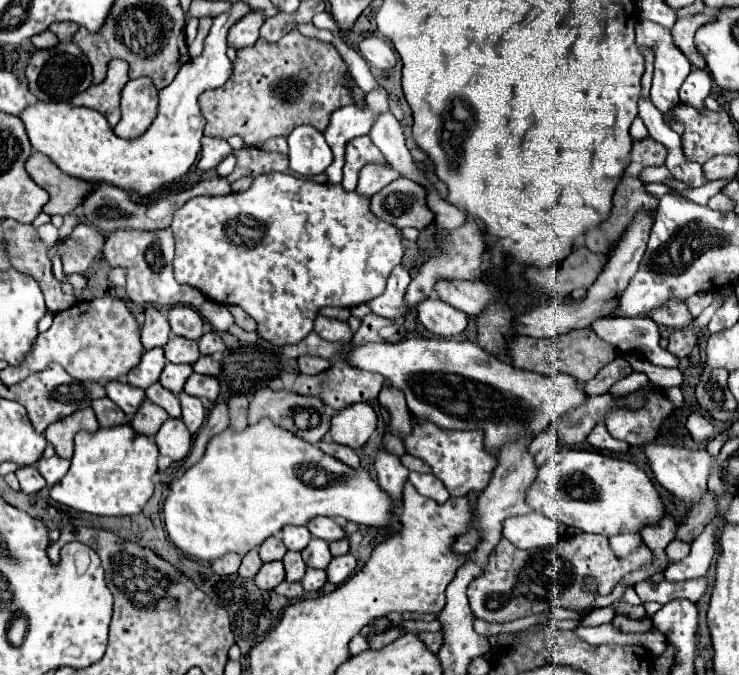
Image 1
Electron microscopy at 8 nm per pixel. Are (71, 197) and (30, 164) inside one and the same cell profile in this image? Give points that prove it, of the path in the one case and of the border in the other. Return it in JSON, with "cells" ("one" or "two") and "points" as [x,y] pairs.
{"cells":"one","points":[[54,180]]}

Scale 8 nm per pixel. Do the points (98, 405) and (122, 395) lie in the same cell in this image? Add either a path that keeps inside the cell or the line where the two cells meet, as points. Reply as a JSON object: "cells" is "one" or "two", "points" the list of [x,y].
{"cells":"two","points":[[106,396],[111,401],[114,401],[114,404],[117,404],[118,408],[121,408],[122,412],[125,413],[126,416],[129,416],[131,418]]}

